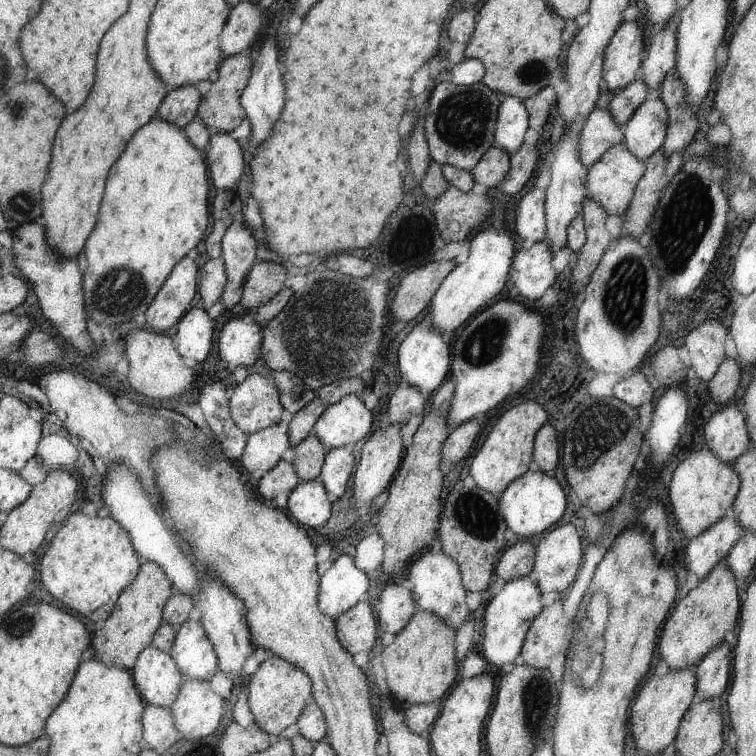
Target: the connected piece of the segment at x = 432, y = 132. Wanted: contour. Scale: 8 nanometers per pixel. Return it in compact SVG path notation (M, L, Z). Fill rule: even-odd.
M447 78L443 80L430 94L430 114L426 114L424 120L424 134L430 156L442 165L449 186L470 193L475 183L471 170L494 142L496 110L502 100L498 100L498 93L482 81L464 86L450 82Z

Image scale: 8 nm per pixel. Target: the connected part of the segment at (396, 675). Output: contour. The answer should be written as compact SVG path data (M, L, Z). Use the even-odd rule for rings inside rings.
M421 610L396 635L392 644L381 647L388 692L392 700L404 708L407 725L423 736L428 736L440 714L440 705L434 700L444 698L458 678L455 634L455 628L440 615Z

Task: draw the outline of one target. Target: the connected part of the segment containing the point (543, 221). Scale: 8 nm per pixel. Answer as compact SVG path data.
M534 187L516 205L516 232L527 244L544 241L547 234L546 191Z

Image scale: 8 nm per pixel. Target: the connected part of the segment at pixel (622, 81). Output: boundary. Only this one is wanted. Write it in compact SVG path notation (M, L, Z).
M636 21L624 22L606 48L603 79L615 93L636 80L642 62L644 34Z

